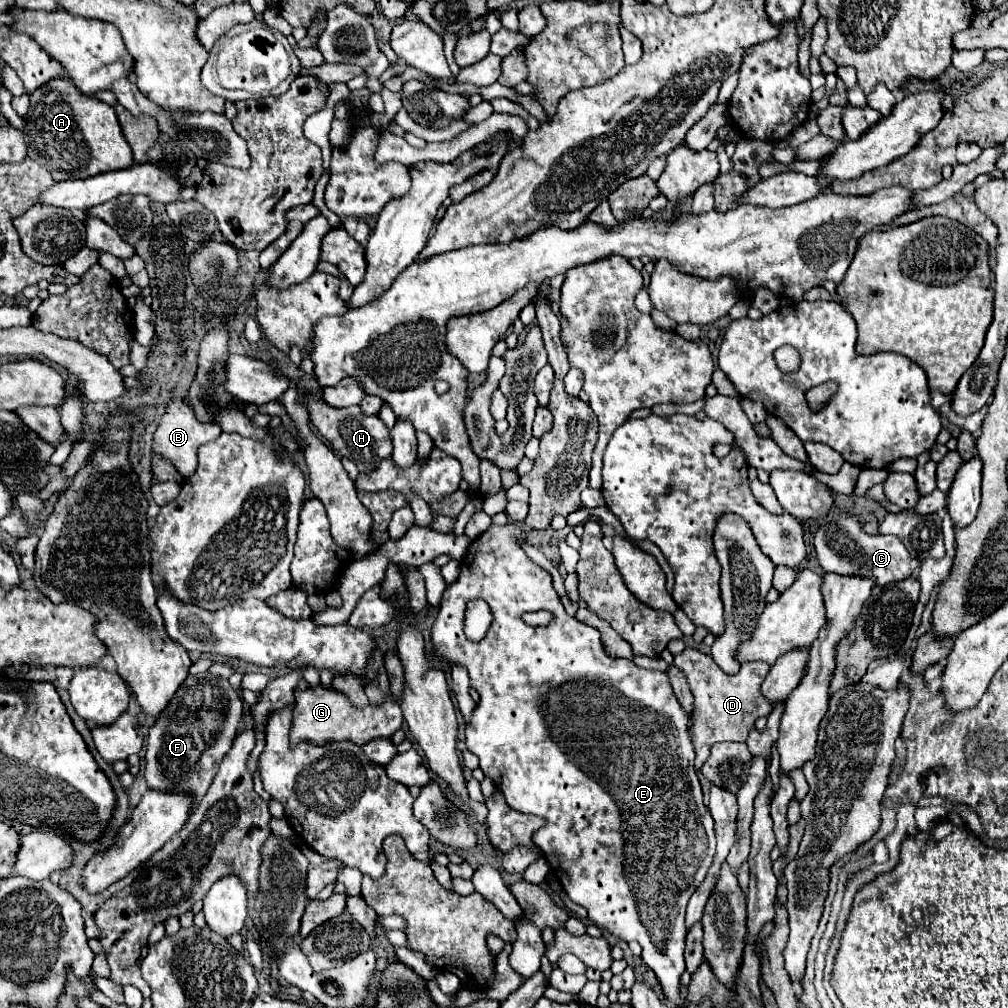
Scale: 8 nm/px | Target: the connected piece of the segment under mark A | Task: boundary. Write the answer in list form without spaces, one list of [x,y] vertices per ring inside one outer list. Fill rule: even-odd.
[[[67,75],[47,81],[43,87],[35,89],[29,99],[29,111],[23,115],[27,155],[45,167],[55,181],[87,179],[121,167],[127,169],[133,163],[115,109],[97,97],[81,93]]]

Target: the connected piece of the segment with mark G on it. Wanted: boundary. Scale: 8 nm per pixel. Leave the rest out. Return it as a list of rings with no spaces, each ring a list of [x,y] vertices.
[[[323,687],[295,691],[295,709],[293,709],[293,727],[291,727],[291,747],[309,741],[313,745],[325,745],[333,741],[351,741],[355,745],[363,745],[377,737],[391,737],[397,729],[401,729],[403,717],[399,705],[387,699],[381,707],[365,707],[355,709],[343,693],[335,689],[327,691]]]

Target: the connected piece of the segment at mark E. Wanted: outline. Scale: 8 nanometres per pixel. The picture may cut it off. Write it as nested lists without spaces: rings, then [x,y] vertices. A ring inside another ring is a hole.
[[[505,523],[505,525],[491,525],[485,533],[481,533],[477,539],[471,541],[467,555],[461,559],[461,575],[459,579],[445,589],[443,599],[441,599],[441,609],[439,617],[435,619],[431,627],[431,643],[439,659],[445,659],[451,665],[463,665],[469,671],[471,677],[471,687],[477,689],[481,695],[481,705],[487,707],[487,719],[471,719],[471,725],[465,729],[465,743],[471,753],[479,757],[481,769],[487,777],[493,779],[497,789],[505,795],[507,805],[513,807],[519,813],[531,813],[547,819],[547,825],[537,829],[533,833],[533,843],[539,847],[551,867],[551,871],[557,875],[561,881],[561,887],[569,895],[569,899],[581,907],[587,909],[587,917],[597,925],[605,927],[611,935],[619,939],[633,939],[643,947],[643,961],[655,971],[657,979],[661,981],[665,997],[671,1001],[673,1007],[681,1007],[685,999],[679,993],[681,987],[681,973],[685,971],[685,961],[683,961],[683,939],[687,935],[685,931],[685,907],[695,893],[695,889],[703,883],[707,869],[713,863],[715,855],[715,831],[713,831],[713,819],[709,809],[703,803],[701,795],[701,785],[697,779],[697,773],[693,769],[693,739],[691,739],[691,715],[685,713],[677,697],[673,695],[673,689],[669,685],[669,679],[661,671],[647,671],[635,667],[633,661],[629,659],[613,659],[605,653],[603,643],[599,639],[599,631],[595,627],[589,627],[585,623],[579,623],[575,617],[569,617],[557,597],[557,591],[553,589],[551,575],[535,565],[527,553],[521,549],[521,543],[525,543],[525,531],[517,523]],[[473,599],[483,599],[493,611],[495,617],[495,629],[487,633],[487,637],[481,643],[473,643],[465,637],[463,625],[465,625],[465,605]],[[545,609],[553,613],[553,619],[545,627],[531,627],[527,625],[521,615],[527,611],[539,611]],[[643,707],[651,707],[651,711],[659,711],[659,715],[667,715],[667,719],[659,719],[659,715],[651,715],[651,711],[643,711]]]

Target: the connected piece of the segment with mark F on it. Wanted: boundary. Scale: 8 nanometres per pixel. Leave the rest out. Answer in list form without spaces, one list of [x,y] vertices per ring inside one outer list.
[[[211,673],[189,675],[167,705],[169,719],[163,719],[163,711],[161,711],[159,717],[155,719],[153,727],[149,729],[147,751],[145,751],[147,787],[155,789],[155,791],[173,791],[173,793],[191,795],[191,799],[193,799],[193,807],[189,811],[189,815],[191,815],[195,811],[195,807],[199,805],[199,801],[205,797],[205,793],[219,769],[223,755],[227,755],[227,751],[231,749],[231,743],[237,735],[237,727],[241,721],[241,713],[243,713],[243,703],[227,679],[215,677]]]

